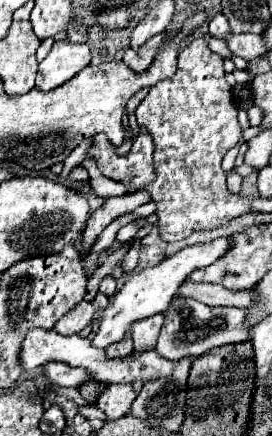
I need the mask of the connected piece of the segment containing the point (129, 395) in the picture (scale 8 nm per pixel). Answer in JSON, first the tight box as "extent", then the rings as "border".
{"extent":[95,384,135,420],"border":[[[113,384],[113,386],[107,386],[107,390],[97,398],[95,406],[109,420],[117,420],[129,412],[129,406],[133,400],[135,400],[135,392],[131,384]]]}

